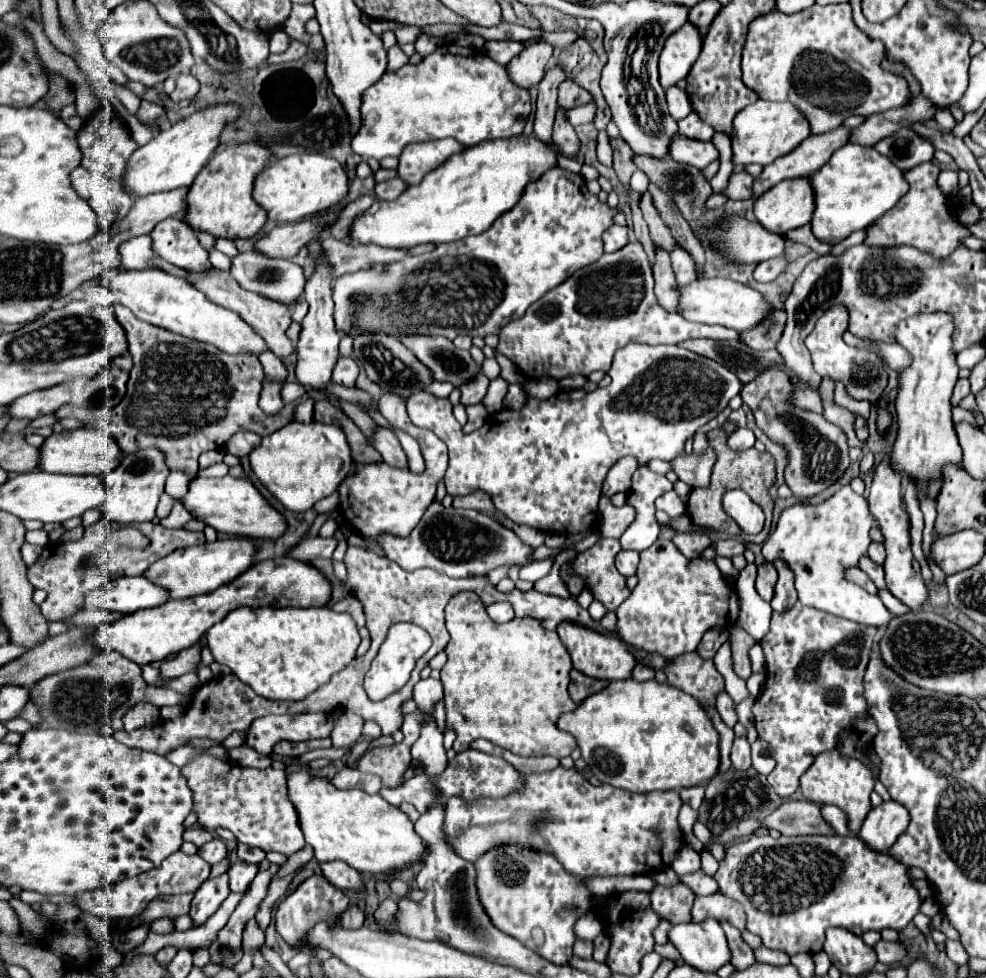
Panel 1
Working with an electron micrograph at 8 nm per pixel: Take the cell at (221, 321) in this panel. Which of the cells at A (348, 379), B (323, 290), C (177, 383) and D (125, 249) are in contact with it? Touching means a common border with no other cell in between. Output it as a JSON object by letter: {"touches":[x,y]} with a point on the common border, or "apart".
{"A":"apart","B":"apart","C":{"touches":[183,335]},"D":{"touches":[136,268]}}

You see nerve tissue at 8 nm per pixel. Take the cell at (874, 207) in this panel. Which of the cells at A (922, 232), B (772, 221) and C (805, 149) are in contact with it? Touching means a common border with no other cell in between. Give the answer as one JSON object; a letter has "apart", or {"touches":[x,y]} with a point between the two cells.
{"A":{"touches":[896,202]},"B":{"touches":[813,198]},"C":{"touches":[829,159]}}

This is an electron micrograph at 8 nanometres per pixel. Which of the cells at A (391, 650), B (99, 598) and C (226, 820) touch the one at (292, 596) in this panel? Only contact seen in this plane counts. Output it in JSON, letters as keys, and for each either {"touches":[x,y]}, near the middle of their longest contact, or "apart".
{"A":"apart","B":{"touches":[147,607]},"C":"apart"}

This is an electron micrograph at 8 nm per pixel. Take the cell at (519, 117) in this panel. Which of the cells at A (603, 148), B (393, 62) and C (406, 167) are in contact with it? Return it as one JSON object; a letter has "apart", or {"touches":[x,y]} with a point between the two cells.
{"A":"apart","B":{"touches":[397,69]},"C":{"touches":[430,140]}}

